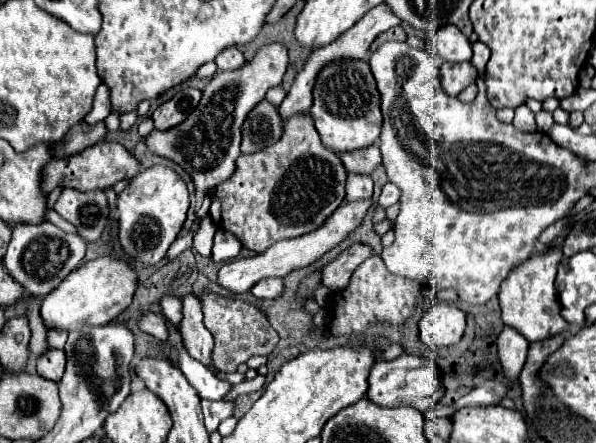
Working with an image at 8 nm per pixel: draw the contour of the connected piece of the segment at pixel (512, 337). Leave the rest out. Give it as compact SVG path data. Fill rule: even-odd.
M505 327L497 339L497 349L499 349L503 377L509 383L517 383L519 373L525 365L529 343L525 343L525 339L521 339L521 335L517 335L517 331L513 331L511 327Z

